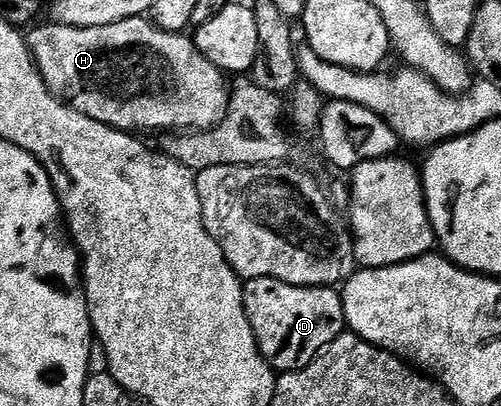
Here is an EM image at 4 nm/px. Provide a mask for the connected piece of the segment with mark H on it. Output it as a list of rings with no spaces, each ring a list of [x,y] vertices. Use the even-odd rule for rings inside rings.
[[[149,18],[90,28],[59,26],[52,22],[37,27],[28,29],[27,43],[49,93],[95,122],[130,134],[177,134],[182,130],[213,128],[225,116],[231,91],[230,85],[225,85],[226,73],[207,62],[196,43],[190,37],[188,40],[188,35],[164,32]]]

